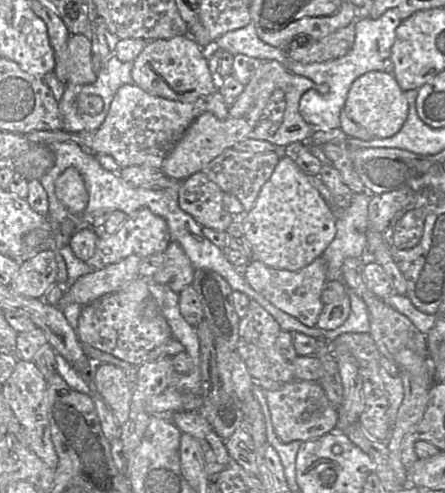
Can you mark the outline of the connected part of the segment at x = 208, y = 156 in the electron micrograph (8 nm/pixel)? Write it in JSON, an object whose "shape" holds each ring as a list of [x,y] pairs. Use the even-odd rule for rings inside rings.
{"shape":[[[278,61],[264,62],[229,107],[226,119],[220,120],[211,112],[196,117],[164,161],[162,171],[170,178],[184,180],[201,172],[227,148],[246,139],[265,140],[279,149],[294,142],[307,142],[317,127],[302,118],[299,101],[311,87],[313,82],[309,78],[290,72]]]}

